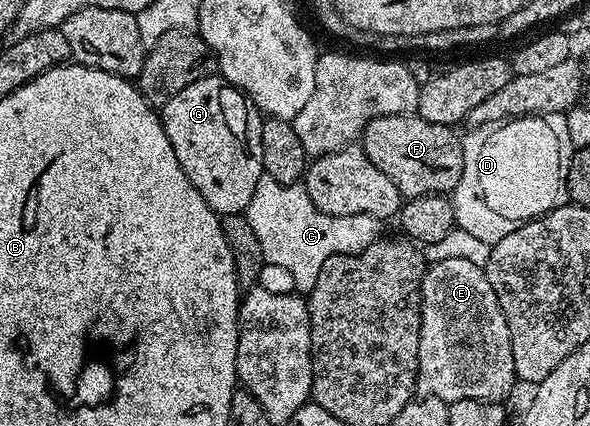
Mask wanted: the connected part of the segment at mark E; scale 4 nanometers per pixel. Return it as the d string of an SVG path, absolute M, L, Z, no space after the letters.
M442 257L439 261L431 260L426 267L426 274L420 287L420 355L418 356L418 384L417 392L423 397L435 397L447 403L460 399L476 399L477 401L505 402L505 397L516 386L514 364L512 363L512 343L508 323L504 319L504 311L496 299L496 291L492 291L492 283L488 283L486 270L481 264L469 261L466 257Z

